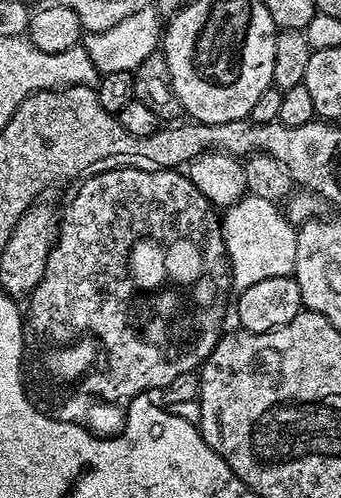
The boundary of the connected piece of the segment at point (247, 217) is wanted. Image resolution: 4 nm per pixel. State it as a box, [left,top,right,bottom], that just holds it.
[221,193,298,291]

